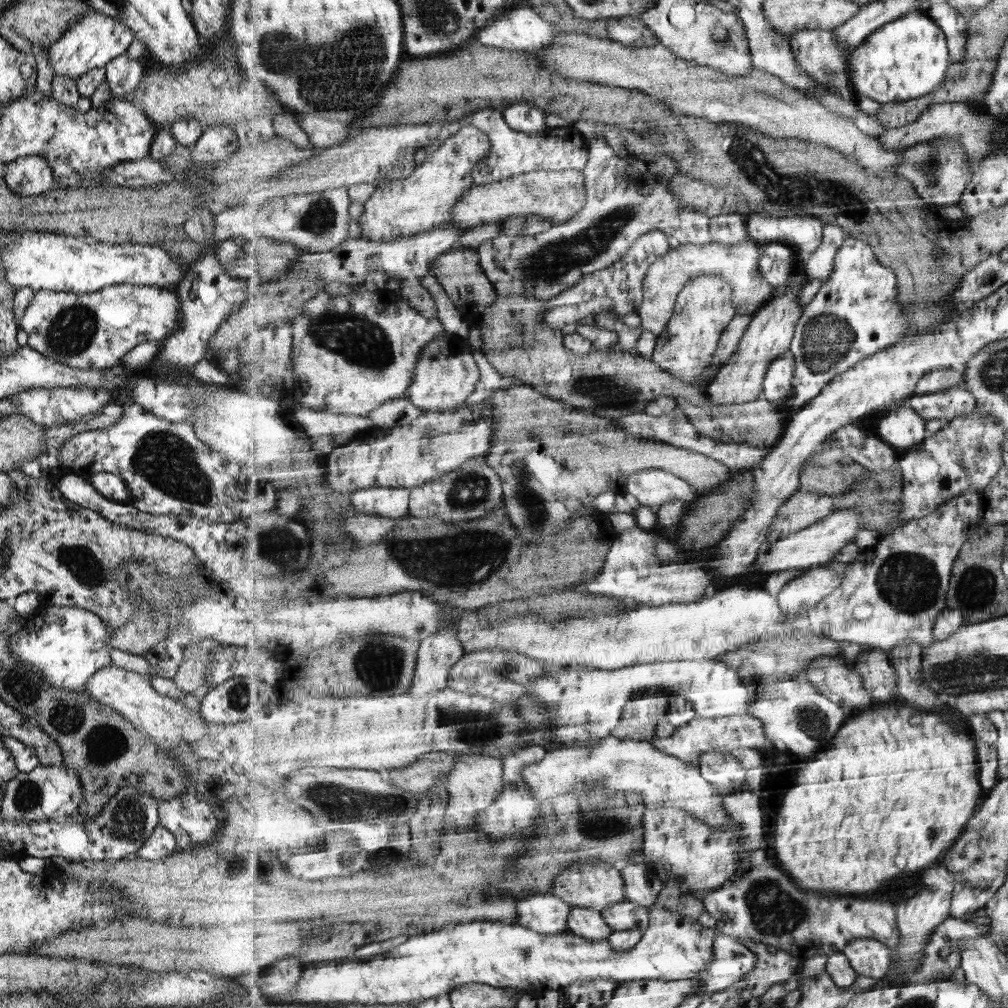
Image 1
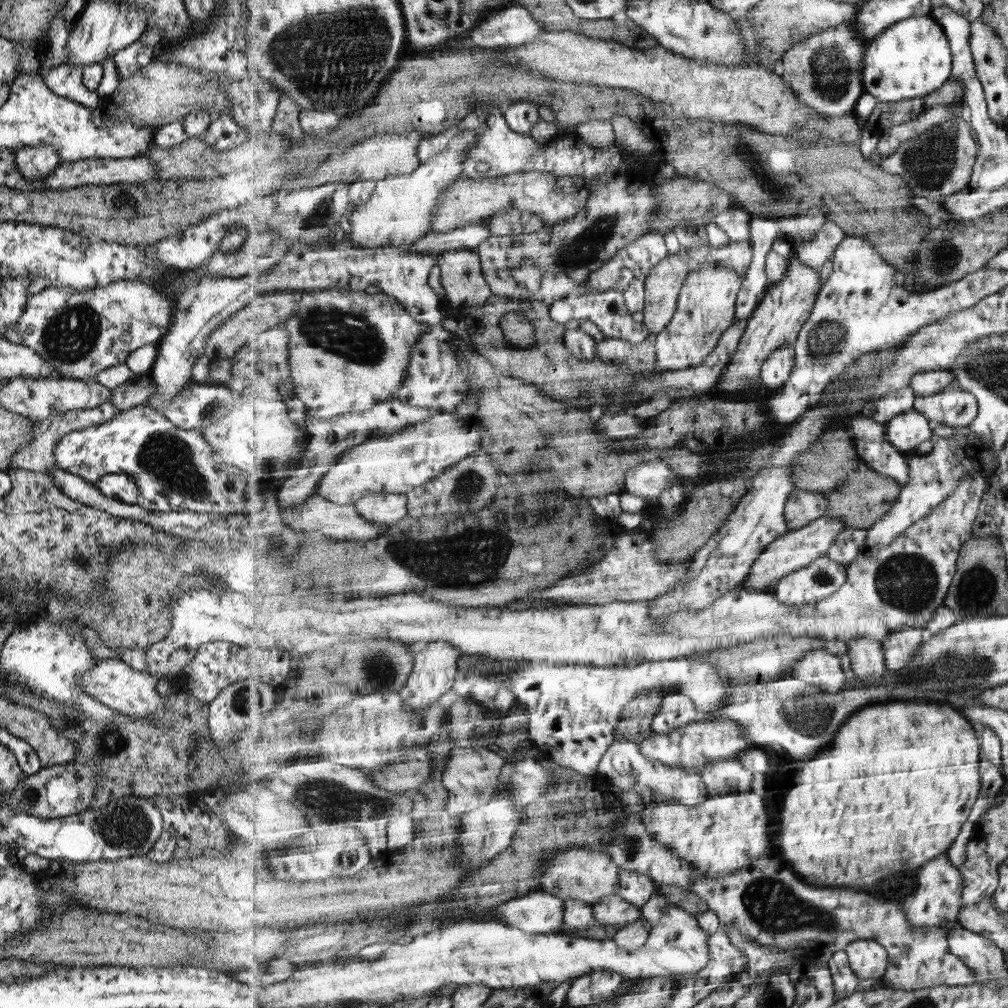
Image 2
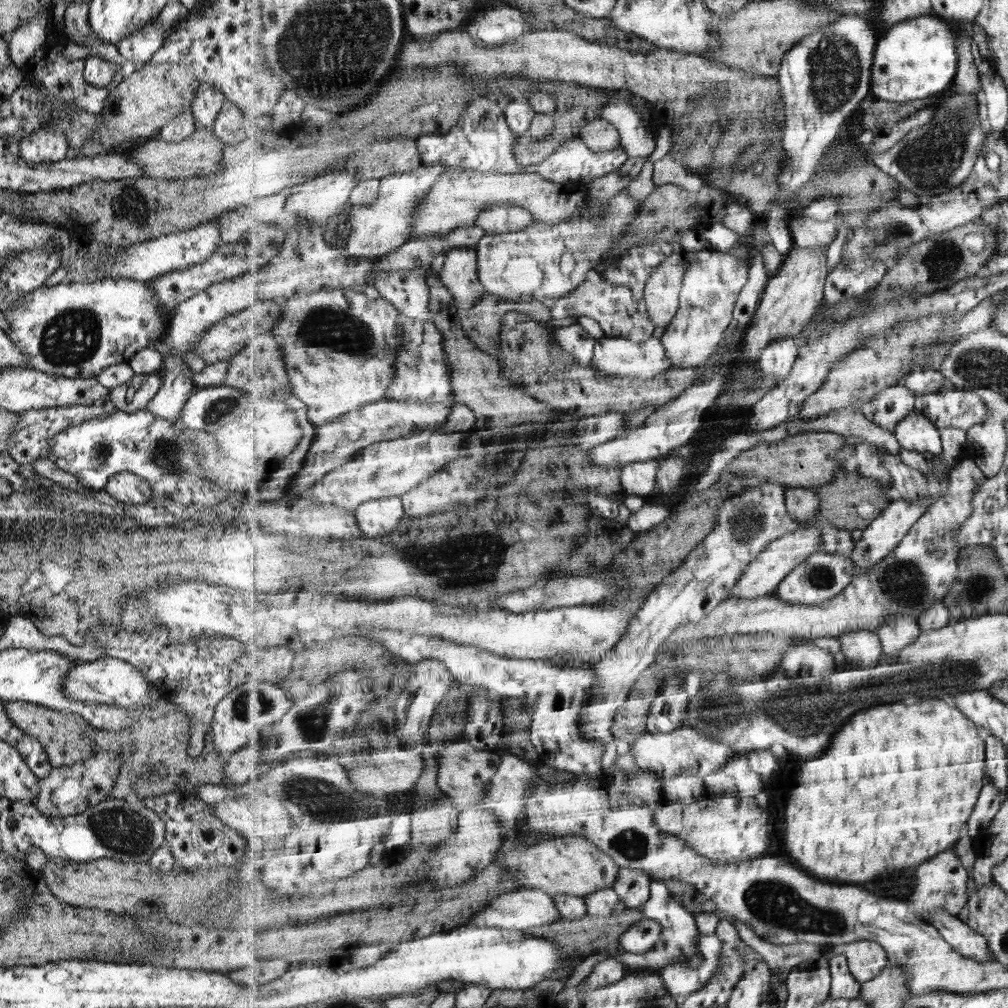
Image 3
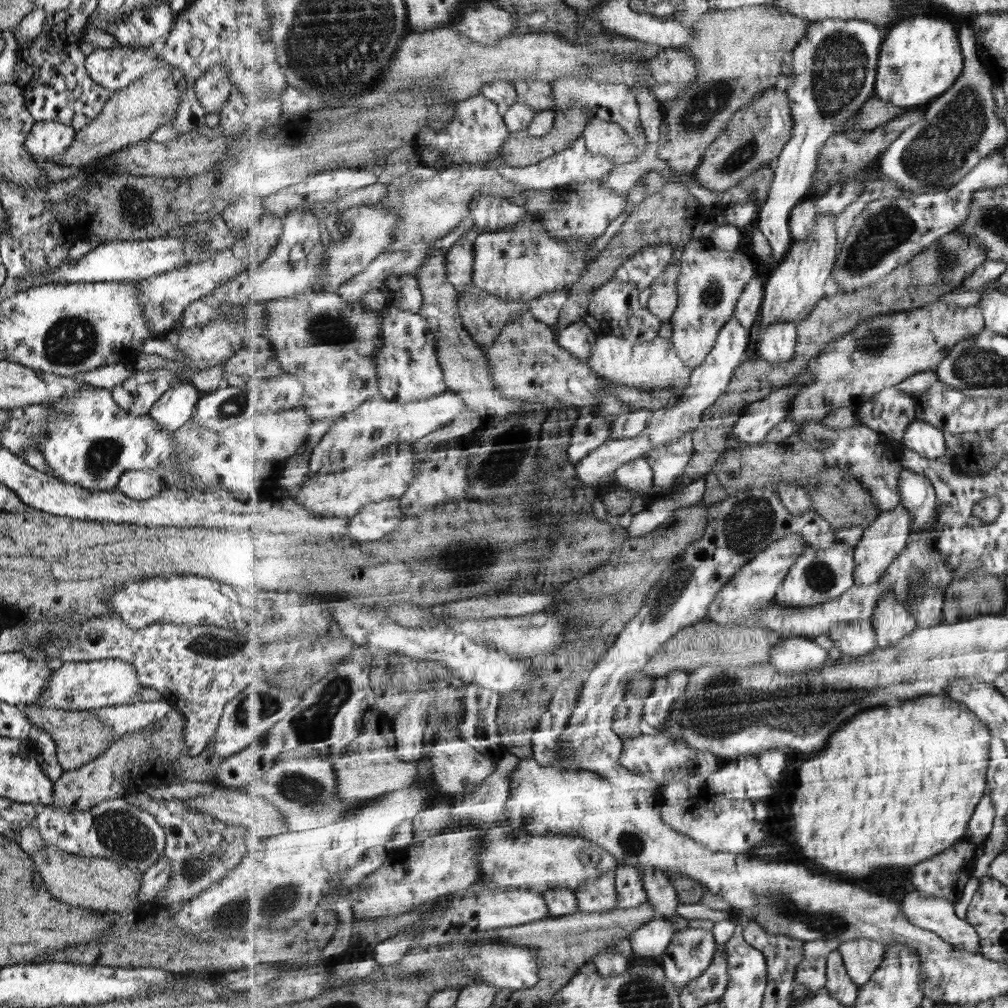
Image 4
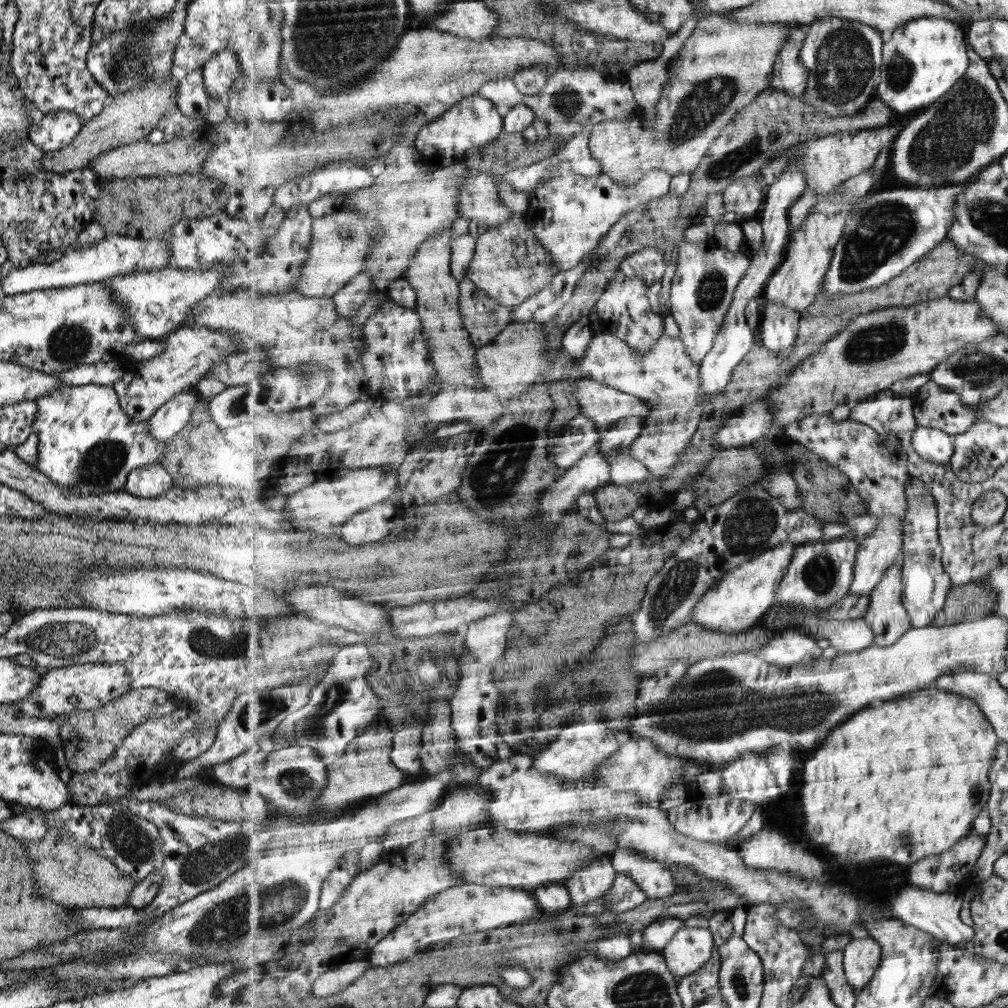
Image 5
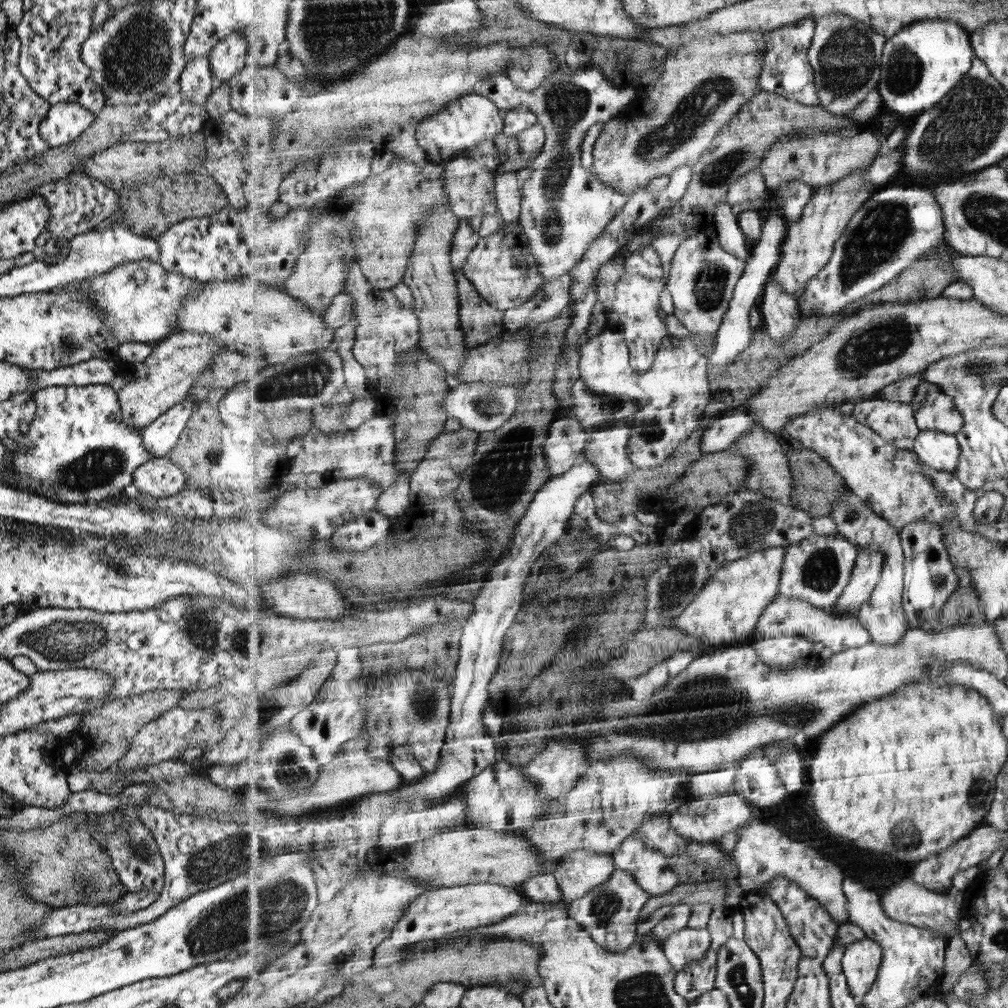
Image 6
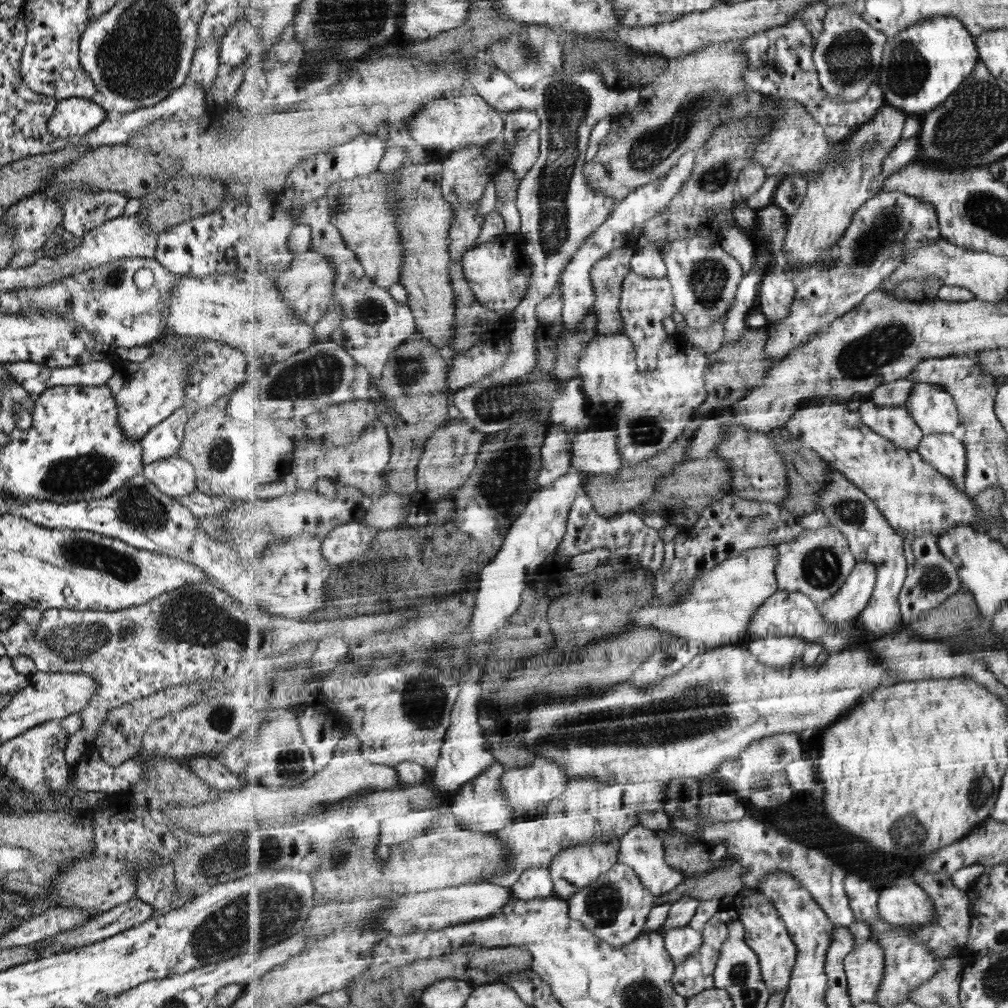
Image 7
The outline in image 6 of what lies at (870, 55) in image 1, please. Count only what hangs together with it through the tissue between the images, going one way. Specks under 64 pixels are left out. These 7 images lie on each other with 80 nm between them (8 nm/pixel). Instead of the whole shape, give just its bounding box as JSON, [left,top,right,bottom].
[879,19,976,118]

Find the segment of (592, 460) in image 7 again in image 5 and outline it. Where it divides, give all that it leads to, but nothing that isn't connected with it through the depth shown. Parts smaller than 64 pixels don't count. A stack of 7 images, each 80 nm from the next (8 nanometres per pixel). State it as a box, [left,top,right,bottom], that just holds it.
[599,416,651,484]

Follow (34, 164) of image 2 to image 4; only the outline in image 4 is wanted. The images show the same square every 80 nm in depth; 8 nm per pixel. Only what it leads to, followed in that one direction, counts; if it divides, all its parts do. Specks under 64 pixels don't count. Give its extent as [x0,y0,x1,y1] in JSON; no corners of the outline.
[25,120,75,161]

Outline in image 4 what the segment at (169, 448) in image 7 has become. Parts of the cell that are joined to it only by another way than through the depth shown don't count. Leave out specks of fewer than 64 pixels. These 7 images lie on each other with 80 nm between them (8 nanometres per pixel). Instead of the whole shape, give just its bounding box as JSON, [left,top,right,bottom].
[148,382,199,434]

